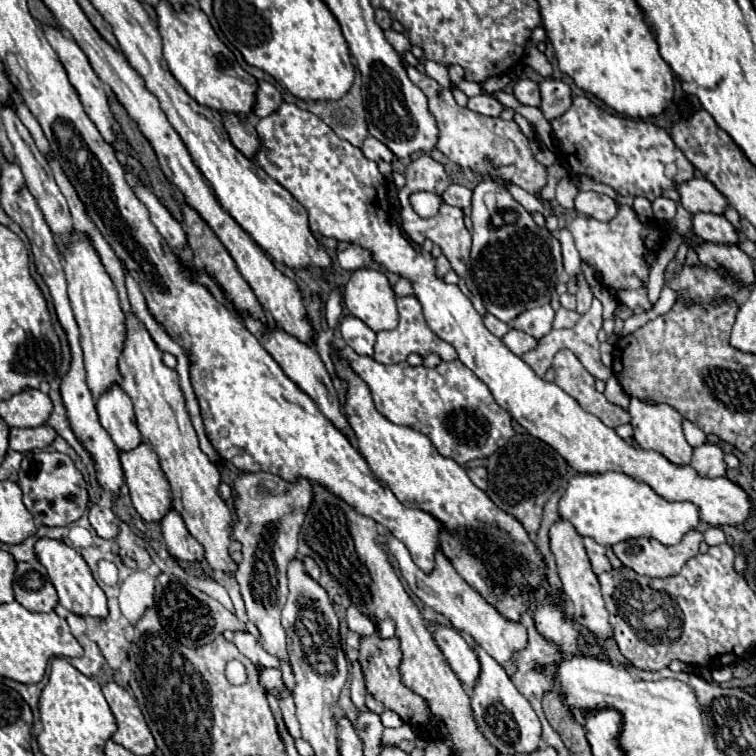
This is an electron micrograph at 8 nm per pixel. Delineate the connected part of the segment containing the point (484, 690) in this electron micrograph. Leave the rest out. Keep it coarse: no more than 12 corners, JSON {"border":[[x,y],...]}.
{"border":[[482,647],[470,699],[500,755],[528,755],[542,725],[508,673]]}

